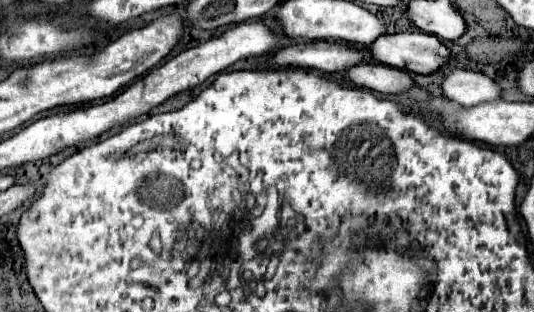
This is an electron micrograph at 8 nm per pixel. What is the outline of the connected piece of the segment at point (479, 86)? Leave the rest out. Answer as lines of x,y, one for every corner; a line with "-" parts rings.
452,70
442,82
442,90
464,108
502,98
502,86
498,82
472,70

